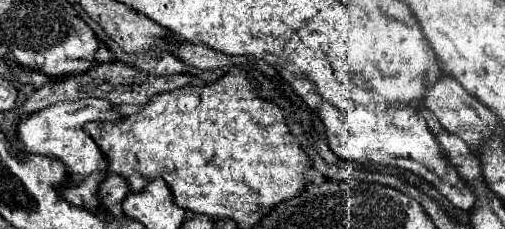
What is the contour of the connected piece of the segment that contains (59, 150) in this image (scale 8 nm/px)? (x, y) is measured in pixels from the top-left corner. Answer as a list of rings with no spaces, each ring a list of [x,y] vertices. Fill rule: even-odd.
[[[88,98],[78,102],[58,102],[46,110],[34,112],[18,126],[18,140],[22,142],[22,150],[30,154],[40,154],[48,158],[56,158],[64,162],[66,172],[72,180],[72,186],[62,190],[62,196],[76,204],[84,206],[88,210],[94,210],[98,206],[98,186],[102,178],[106,178],[106,156],[102,154],[100,146],[92,140],[92,136],[82,128],[90,120],[122,120],[122,112],[116,106],[110,106],[110,102],[102,102],[102,98]]]

